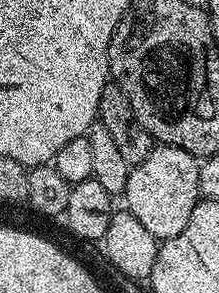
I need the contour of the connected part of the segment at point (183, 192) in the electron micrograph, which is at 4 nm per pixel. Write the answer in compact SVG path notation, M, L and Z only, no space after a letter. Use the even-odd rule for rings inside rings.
M156 145L146 161L135 164L129 170L123 202L128 202L125 203L127 211L138 217L140 224L149 233L154 233L157 241L178 237L178 233L186 229L186 221L190 221L194 205L201 200L198 189L199 168L197 156L186 153L186 149Z

